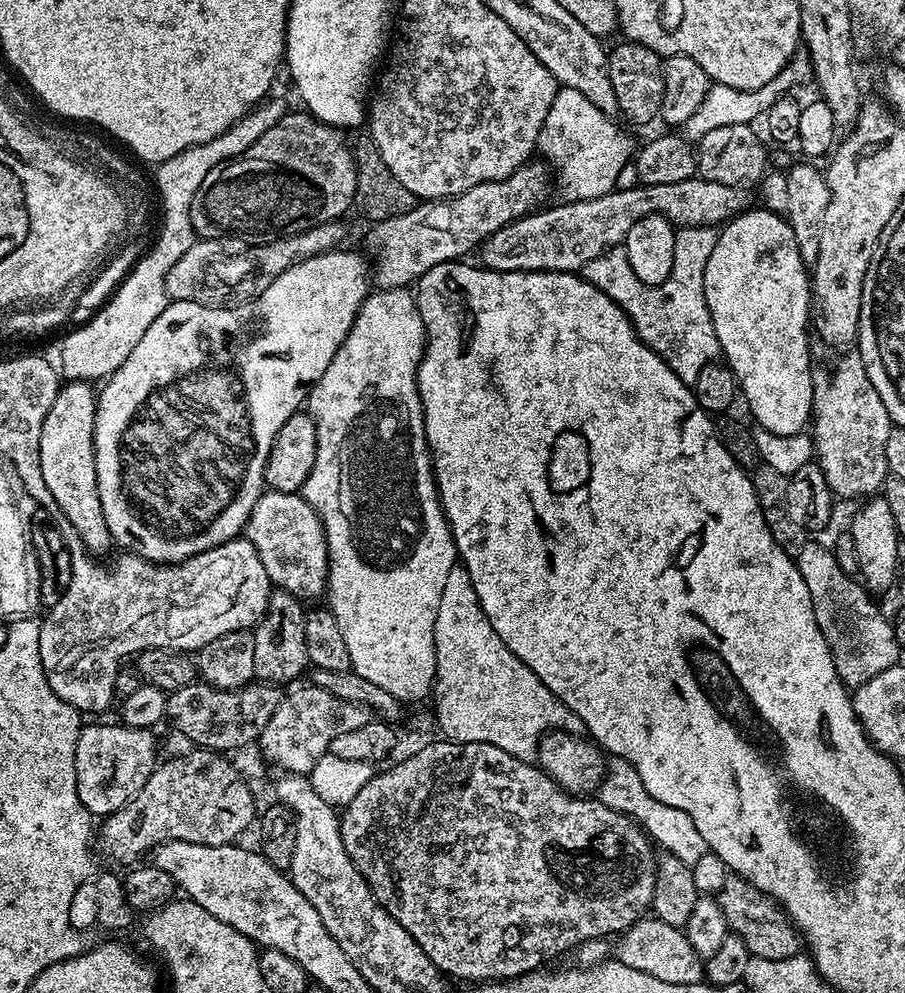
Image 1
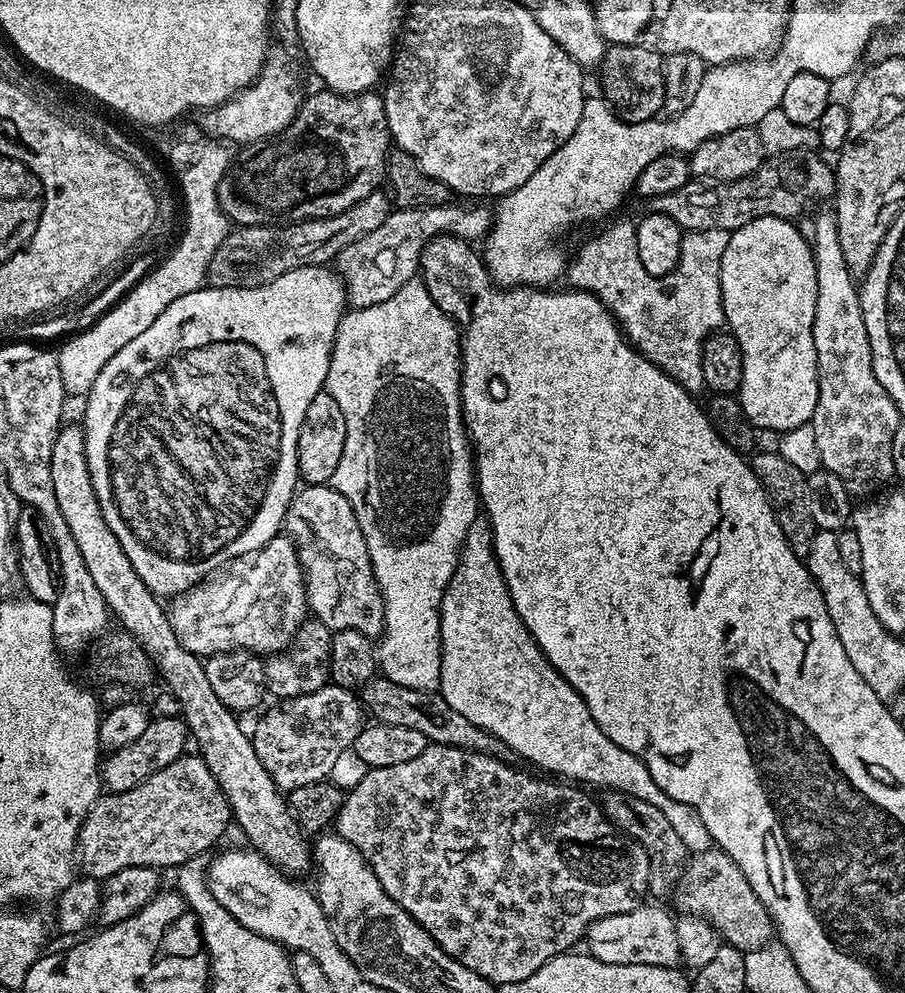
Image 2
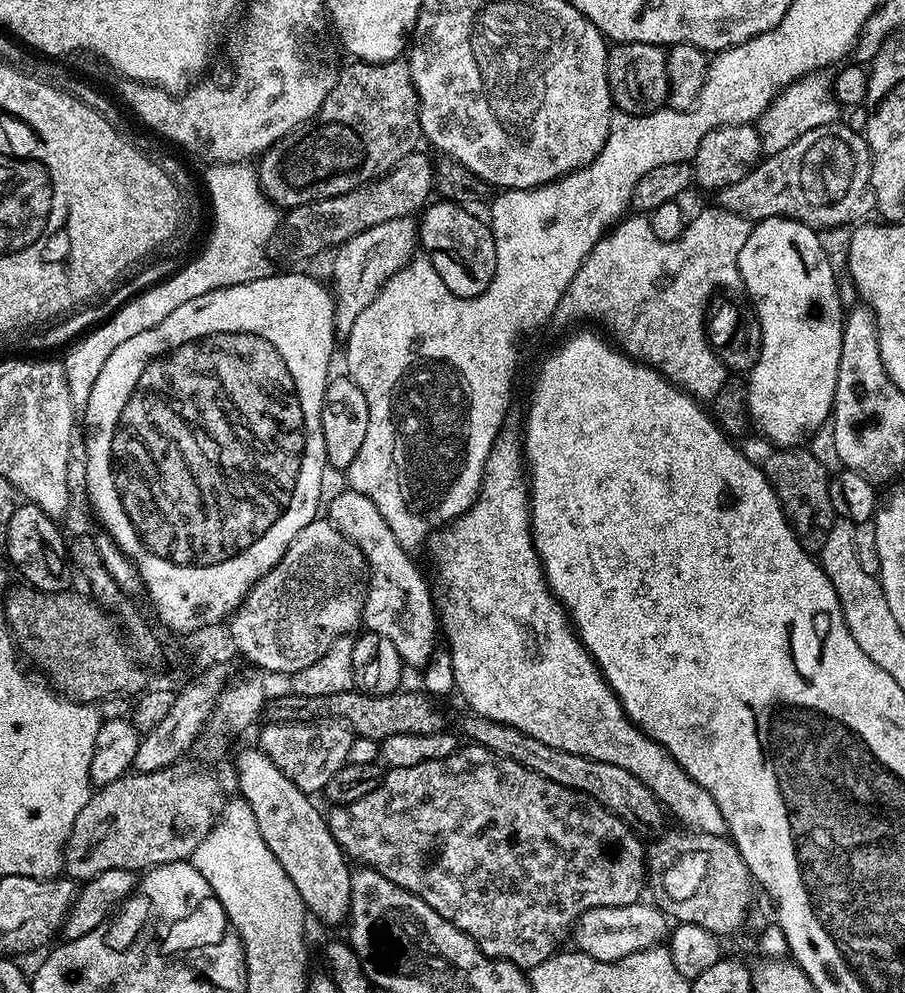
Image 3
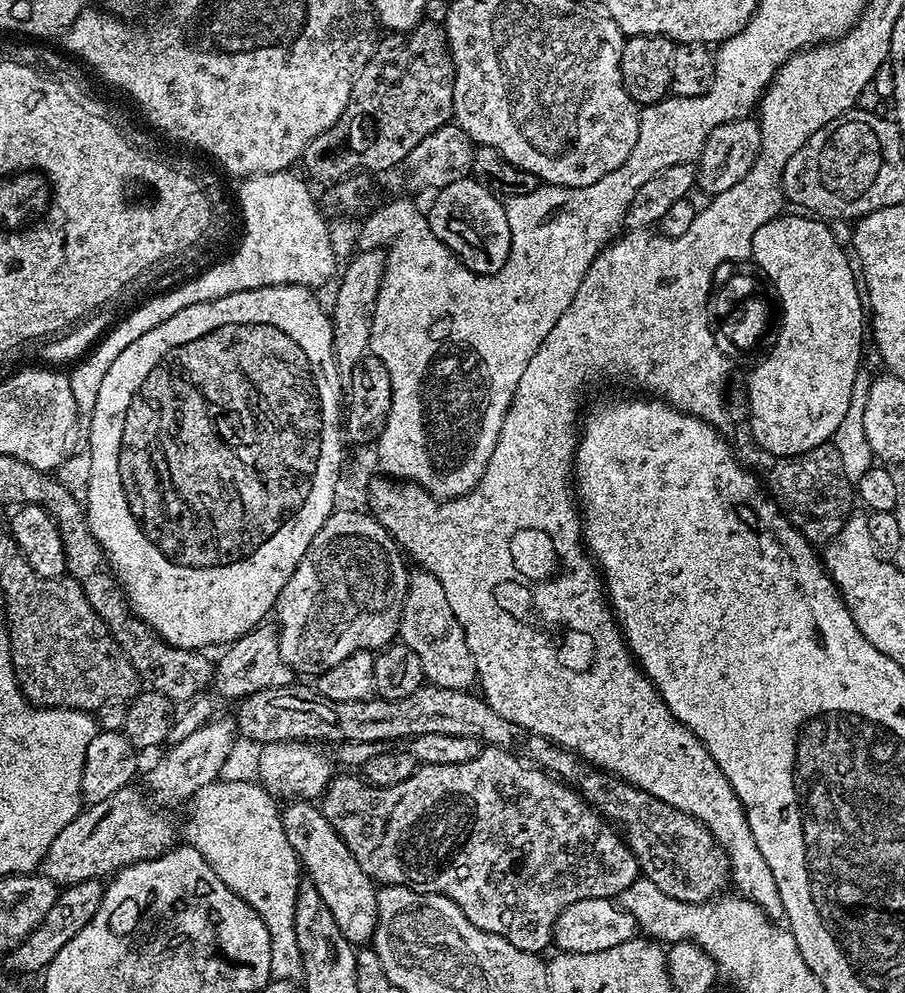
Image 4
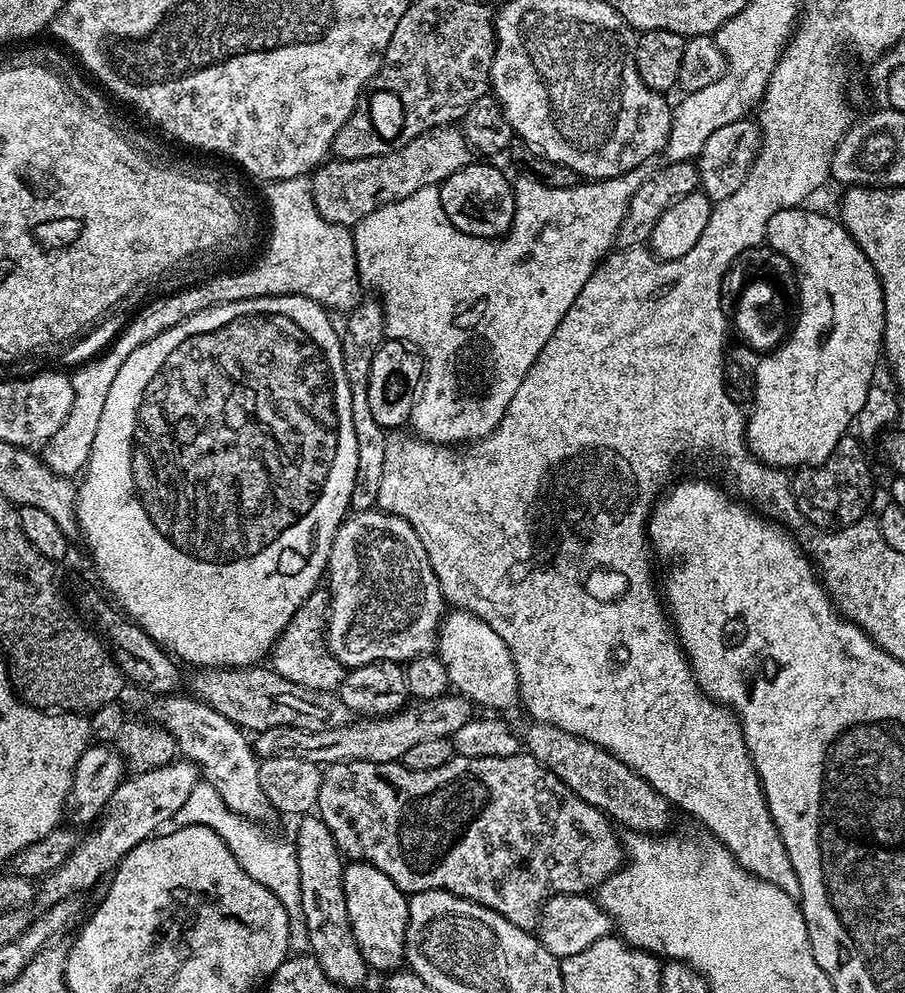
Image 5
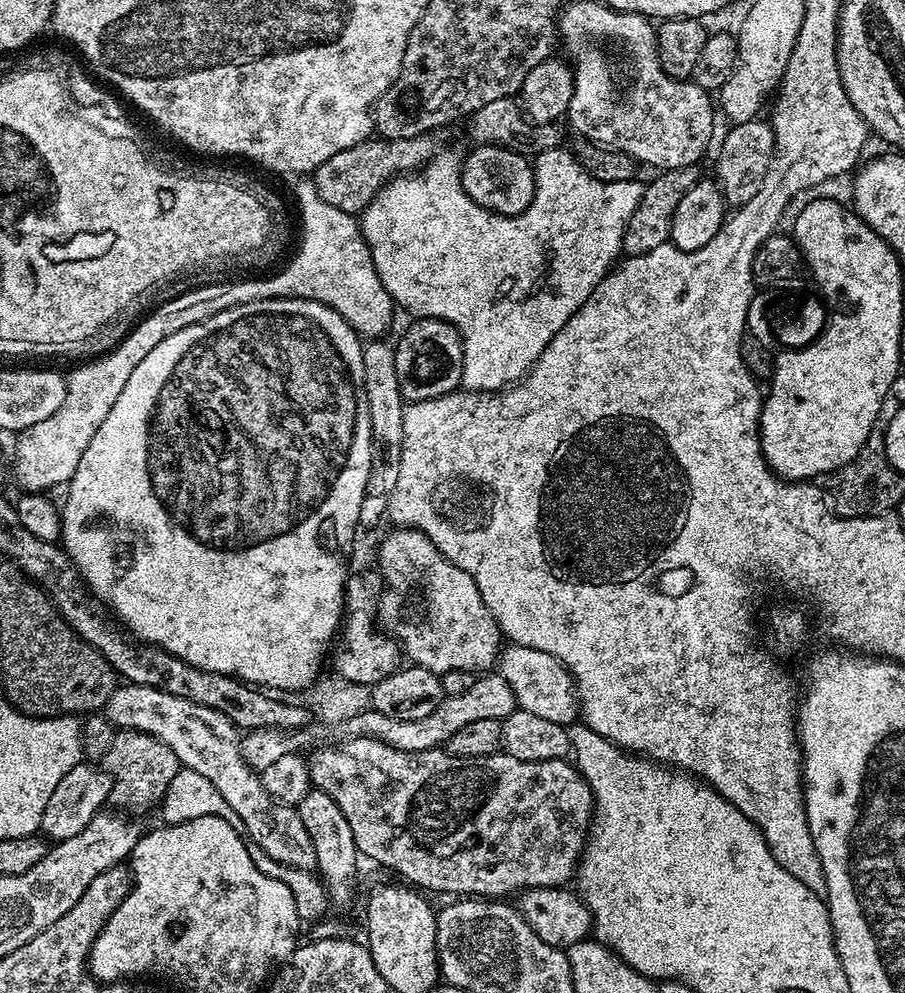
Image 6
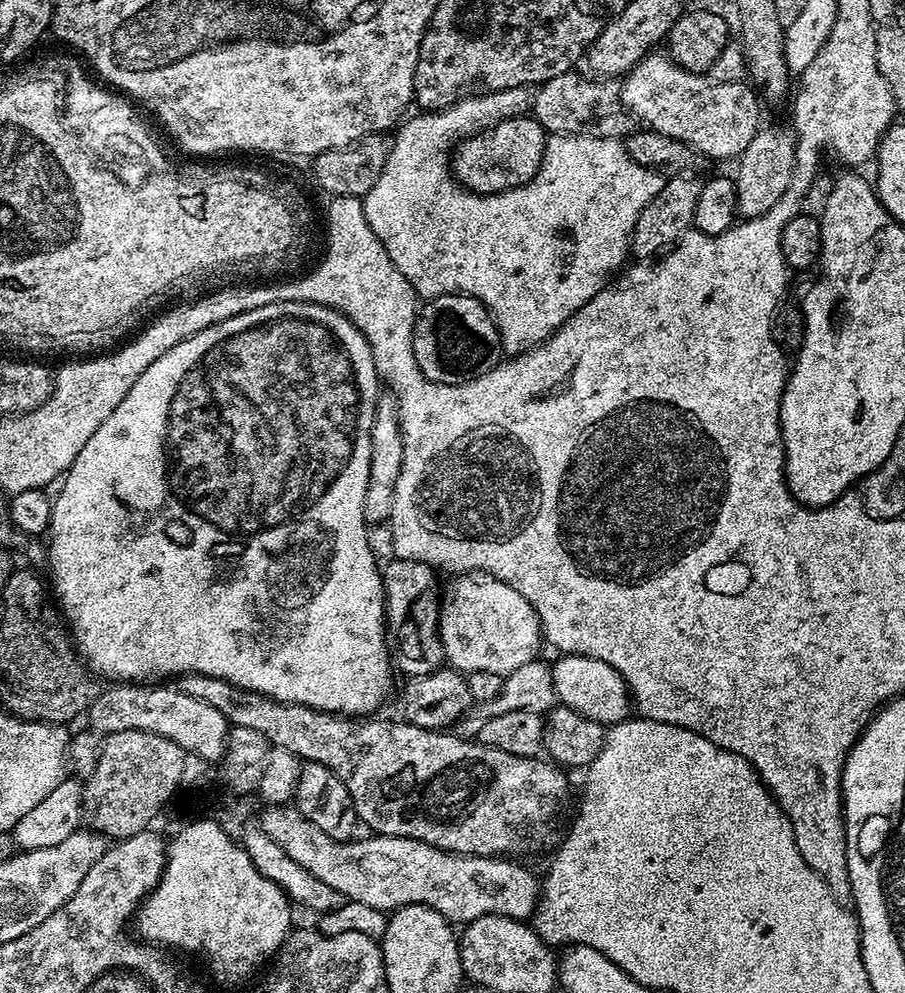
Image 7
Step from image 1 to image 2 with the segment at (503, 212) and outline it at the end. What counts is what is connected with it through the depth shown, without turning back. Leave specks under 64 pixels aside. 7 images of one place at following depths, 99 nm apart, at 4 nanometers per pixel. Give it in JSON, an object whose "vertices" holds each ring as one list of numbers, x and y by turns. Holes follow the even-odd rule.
{"vertices":[[449,202,442,206,430,206,429,208,396,208,378,226,378,230,370,230,358,242,350,242,346,250,342,250,336,256,334,261,335,271,344,282,344,294,346,304,349,309,359,310,366,306,374,306,379,300,390,298,406,286,406,282,417,279,420,272,420,256,424,253,424,248,433,236,442,236,451,234,460,242,476,242,489,235,490,229,494,223,494,212,488,208,459,208,456,202]]}

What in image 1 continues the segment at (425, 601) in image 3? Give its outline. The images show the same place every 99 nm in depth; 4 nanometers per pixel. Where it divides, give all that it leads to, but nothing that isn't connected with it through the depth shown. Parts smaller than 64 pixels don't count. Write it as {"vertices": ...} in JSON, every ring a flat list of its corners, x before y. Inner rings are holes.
{"vertices":[[265,491,259,502,252,507,243,535,258,550,260,561,266,566,268,576,277,589,301,598,325,595,329,561,328,540,324,537,324,524,320,521,320,516,306,503,303,495,295,492]]}

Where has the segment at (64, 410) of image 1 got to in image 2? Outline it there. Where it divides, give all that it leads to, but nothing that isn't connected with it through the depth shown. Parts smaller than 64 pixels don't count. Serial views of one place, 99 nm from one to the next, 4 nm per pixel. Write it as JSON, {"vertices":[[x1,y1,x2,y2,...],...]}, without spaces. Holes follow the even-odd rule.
{"vertices":[[61,427,56,436,52,451,52,485,54,496,58,498,58,510,62,510,66,526,70,526,70,534,82,554,82,562,86,562,86,570,90,570,90,578,94,578,94,586,98,586,98,594,102,594,109,613,120,619,119,627,130,633,144,647,146,654,150,654,159,679,168,683,165,684,167,691,179,702,191,739,194,744,196,740,200,747,197,748,198,755,206,762,210,774,214,774,232,808,235,827,237,824,244,831,255,851,285,873,300,874,296,872,304,872,307,868,309,871,314,852,297,814,289,807,285,793,276,787,266,766,262,766,251,735,246,728,244,732,243,726,236,721,237,713,214,694,206,678,205,661,182,644,165,605,163,608,156,593,148,589,142,578,138,578,138,570,134,570,130,558,126,558,122,542,118,542,114,530,110,530,106,523,84,453,83,427]]}

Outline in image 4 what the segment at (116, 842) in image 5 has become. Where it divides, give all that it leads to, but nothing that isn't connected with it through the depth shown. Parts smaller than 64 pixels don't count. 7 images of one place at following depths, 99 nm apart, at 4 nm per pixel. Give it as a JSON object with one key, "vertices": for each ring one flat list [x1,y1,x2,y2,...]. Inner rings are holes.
{"vertices":[[215,717,194,731,182,742,172,744,169,751,147,772,146,784,151,799,162,808,187,803,192,795,219,779,236,739,238,729,233,717]]}

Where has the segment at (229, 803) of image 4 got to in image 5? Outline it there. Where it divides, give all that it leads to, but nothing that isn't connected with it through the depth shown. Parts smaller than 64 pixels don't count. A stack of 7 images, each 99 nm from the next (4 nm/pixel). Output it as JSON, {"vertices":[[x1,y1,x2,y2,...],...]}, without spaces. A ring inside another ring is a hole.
{"vertices":[[199,782,190,792,189,798,178,810,175,823,180,826,203,826,214,830,226,842,230,854,238,858,242,870,254,878,254,882,262,882,266,890,270,890,282,902,282,906,288,915,288,946,293,953,304,954,309,951,308,935,306,934,306,914,302,914,302,882,298,878,298,858,296,857,295,843,279,840,276,836,271,836,264,829,263,823,255,820,248,820,242,814,226,806,207,782]]}

